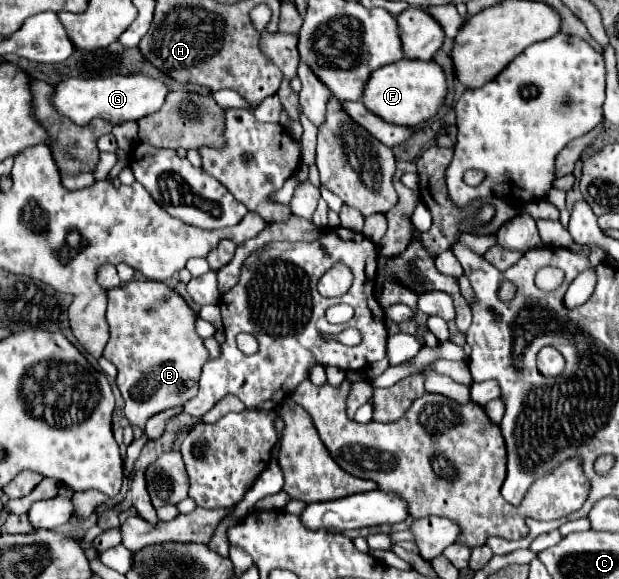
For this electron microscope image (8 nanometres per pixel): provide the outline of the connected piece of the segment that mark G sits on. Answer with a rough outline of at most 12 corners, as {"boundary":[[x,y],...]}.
{"boundary":[[146,75],[66,79],[50,97],[78,125],[156,113],[168,87]]}

